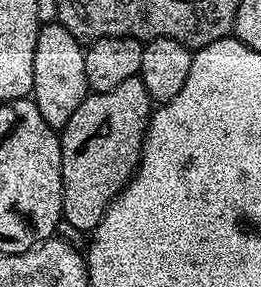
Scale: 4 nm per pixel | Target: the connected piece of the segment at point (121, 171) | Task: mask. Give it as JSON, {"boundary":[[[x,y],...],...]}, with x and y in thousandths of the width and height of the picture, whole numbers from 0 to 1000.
{"boundary":[[[540,268],[475,279],[429,321],[333,324],[330,345],[276,390],[261,432],[234,443],[238,488],[238,753],[249,784],[303,808],[356,808],[383,780],[398,739],[437,707],[529,589],[544,551],[544,495],[559,481],[559,443],[575,432],[582,359],[567,307],[552,307]]]}

